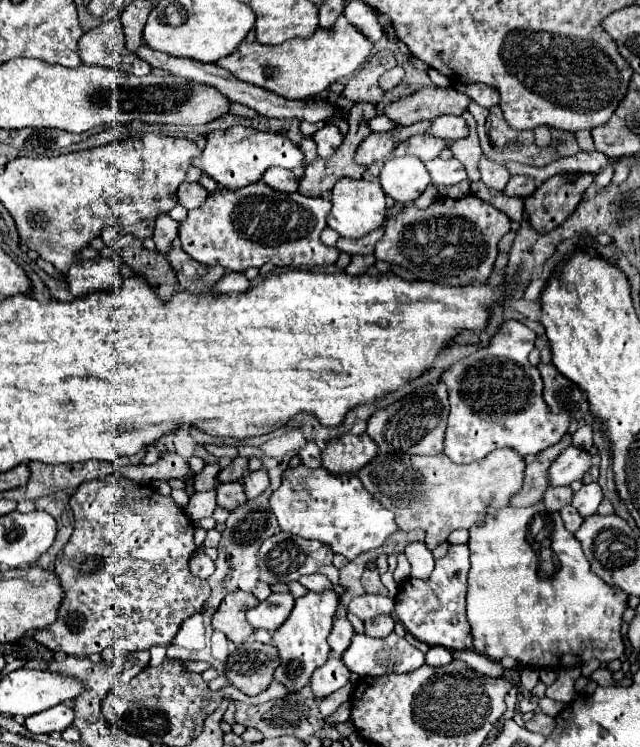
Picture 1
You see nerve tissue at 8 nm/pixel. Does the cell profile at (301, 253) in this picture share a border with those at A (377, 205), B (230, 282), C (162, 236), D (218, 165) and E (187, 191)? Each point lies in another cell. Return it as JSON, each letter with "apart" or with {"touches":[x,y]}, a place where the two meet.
{"A":{"touches":[329,211]},"B":{"touches":[236,270]},"C":{"touches":[177,230]},"D":{"touches":[239,187]},"E":{"touches":[200,204]}}

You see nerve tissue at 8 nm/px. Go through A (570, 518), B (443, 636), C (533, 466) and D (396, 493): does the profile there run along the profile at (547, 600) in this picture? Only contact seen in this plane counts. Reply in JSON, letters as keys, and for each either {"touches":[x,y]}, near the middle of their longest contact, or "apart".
{"A":{"touches":[564,524]},"B":{"touches":[465,598]},"C":{"touches":[524,506]},"D":{"touches":[486,514]}}

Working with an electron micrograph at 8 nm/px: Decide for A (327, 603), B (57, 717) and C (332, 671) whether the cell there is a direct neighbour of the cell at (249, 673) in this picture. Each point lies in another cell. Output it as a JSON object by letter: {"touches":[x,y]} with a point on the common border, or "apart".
{"A":{"touches":[277,658]},"B":"apart","C":"apart"}

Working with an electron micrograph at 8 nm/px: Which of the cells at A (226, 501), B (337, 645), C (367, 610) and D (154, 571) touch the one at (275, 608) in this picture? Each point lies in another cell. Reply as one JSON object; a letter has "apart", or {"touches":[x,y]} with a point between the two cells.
{"A":"apart","B":"apart","C":"apart","D":"apart"}

